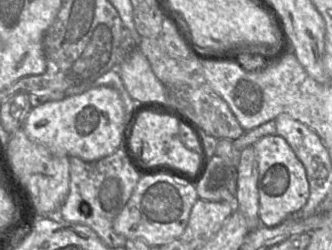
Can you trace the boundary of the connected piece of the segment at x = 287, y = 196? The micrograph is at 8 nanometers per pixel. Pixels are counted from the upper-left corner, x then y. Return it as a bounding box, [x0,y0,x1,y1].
[252,134,310,227]

